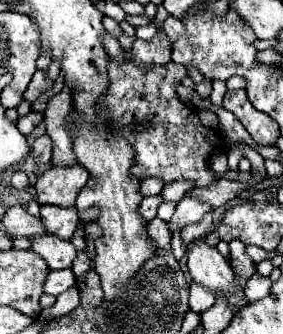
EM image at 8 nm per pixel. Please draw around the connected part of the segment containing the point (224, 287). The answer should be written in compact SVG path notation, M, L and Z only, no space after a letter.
M202 239L194 241L188 249L188 269L196 283L212 289L216 295L230 297L230 301L236 305L236 311L246 305L246 299L234 285L234 271L230 263L218 253L216 247L206 245Z

